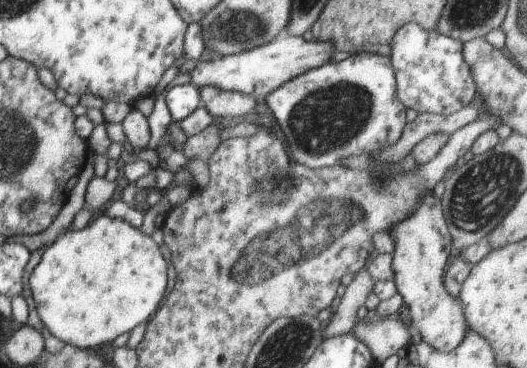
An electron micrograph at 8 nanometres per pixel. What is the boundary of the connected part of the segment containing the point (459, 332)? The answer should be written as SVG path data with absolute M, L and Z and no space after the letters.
M428 192L422 198L420 207L408 219L387 232L395 241L395 252L392 254L393 281L403 302L409 306L415 336L439 352L457 350L466 339L469 325L458 297L451 295L443 283L443 273L453 248L441 200L433 192Z

